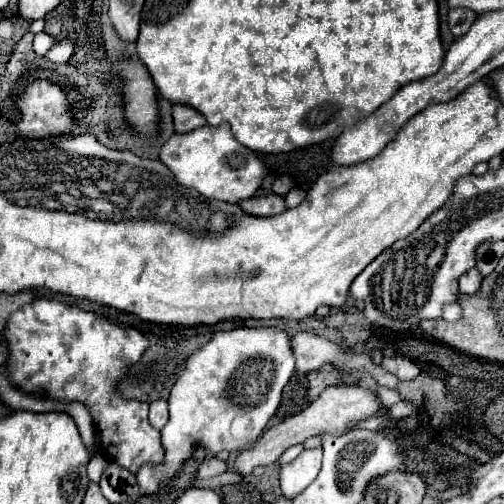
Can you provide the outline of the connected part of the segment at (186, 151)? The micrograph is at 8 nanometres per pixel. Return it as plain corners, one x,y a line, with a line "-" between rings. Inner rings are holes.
204,125
184,135
174,133
160,147
158,159
174,173
180,185
196,189
204,197
212,197
226,203
240,203
244,199
250,199
258,191
260,181
266,175
266,167
262,165
262,161
254,155
254,151
246,149
234,139
228,125

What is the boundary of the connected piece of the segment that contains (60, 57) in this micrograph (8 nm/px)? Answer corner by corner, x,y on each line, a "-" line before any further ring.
66,37
66,39
58,41
58,43
56,43
48,53
46,53
46,59
50,59
50,61
56,63
56,65
66,63
66,61
72,57
74,49
76,49
76,39

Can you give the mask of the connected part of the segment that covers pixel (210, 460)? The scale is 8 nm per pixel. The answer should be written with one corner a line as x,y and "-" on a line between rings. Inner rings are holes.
206,457
204,463
198,465
198,473
204,473
204,475
198,475
198,477
204,477
204,479
216,477
216,475
224,473
226,469
228,469
228,467
226,467
224,461
220,461
220,459
216,459
216,457

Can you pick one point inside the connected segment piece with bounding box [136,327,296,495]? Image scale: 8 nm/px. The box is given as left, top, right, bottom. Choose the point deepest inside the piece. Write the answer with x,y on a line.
231,387

